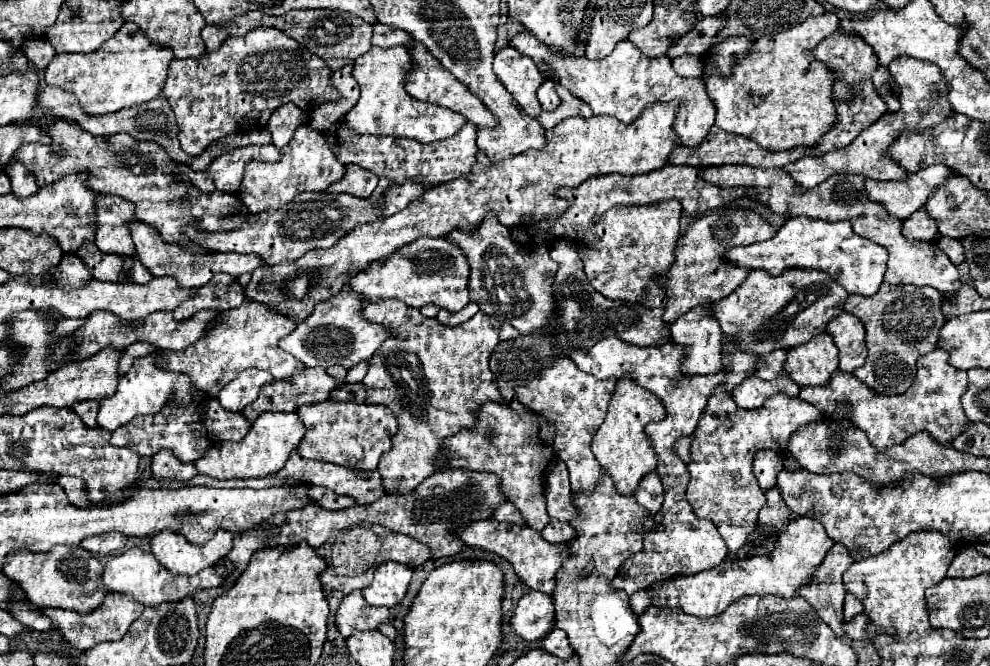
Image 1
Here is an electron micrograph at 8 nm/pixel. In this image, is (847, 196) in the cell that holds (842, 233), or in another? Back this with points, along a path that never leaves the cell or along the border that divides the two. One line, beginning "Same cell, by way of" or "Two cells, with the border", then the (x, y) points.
Two cells, with the border (790, 216), (802, 215), (826, 222), (847, 221), (858, 236), (867, 238), (868, 242), (873, 242), (886, 248), (889, 256), (883, 281)

